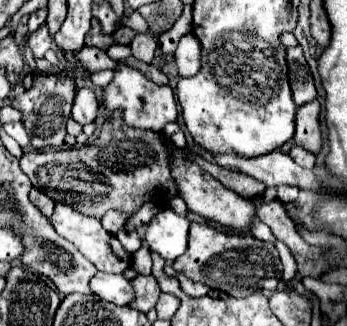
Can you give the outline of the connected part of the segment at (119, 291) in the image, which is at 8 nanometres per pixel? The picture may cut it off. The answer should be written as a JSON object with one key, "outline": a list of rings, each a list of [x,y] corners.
{"outline":[[[97,272],[97,276],[91,280],[91,288],[101,300],[113,302],[117,306],[129,306],[135,296],[131,282],[119,274]]]}

